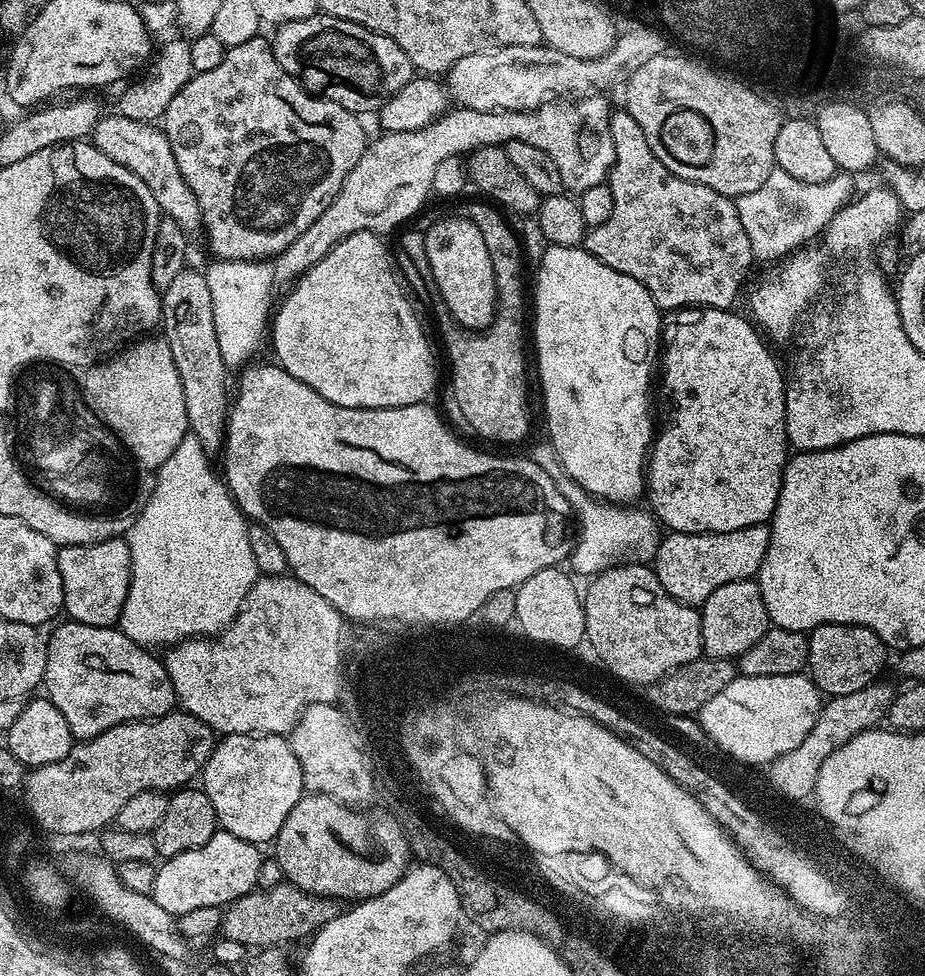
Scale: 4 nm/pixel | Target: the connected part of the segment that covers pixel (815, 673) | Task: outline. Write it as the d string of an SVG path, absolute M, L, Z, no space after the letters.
M820 624L807 633L808 662L807 675L825 697L831 698L842 694L854 694L854 690L862 690L866 686L877 683L880 671L884 668L884 652L886 645L880 641L874 630L863 628L857 624Z

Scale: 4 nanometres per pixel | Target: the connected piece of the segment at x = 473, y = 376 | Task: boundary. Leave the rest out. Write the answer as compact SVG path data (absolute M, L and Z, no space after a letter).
M480 202L484 204L472 204L469 206L468 209L466 209L466 215L469 220L473 220L475 224L478 226L478 230L482 232L482 238L486 240L486 250L490 254L490 262L494 266L494 282L496 283L496 317L492 320L492 324L483 330L469 330L461 326L456 319L453 318L451 314L447 310L440 310L440 313L437 314L436 320L438 323L440 323L440 336L442 339L444 339L444 352L446 355L448 355L448 360L450 363L452 363L452 396L454 399L456 399L456 408L458 411L460 411L460 416L462 419L465 420L466 423L469 424L470 427L473 428L474 431L477 432L478 435L481 436L484 440L497 440L500 444L512 444L515 442L515 440L520 440L523 438L524 435L528 432L528 384L526 381L524 381L524 260L522 257L520 257L520 240L518 237L515 236L514 233L512 233L512 228L510 225L507 224L506 221L504 221L505 213L501 211L499 207L493 206L491 203L488 202Z

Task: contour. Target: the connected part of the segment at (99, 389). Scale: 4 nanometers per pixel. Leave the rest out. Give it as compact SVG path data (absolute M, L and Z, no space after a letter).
M152 338L137 339L111 358L93 364L87 394L88 400L124 436L140 460L160 468L162 462L178 450L178 442L189 435L188 419L186 398L182 398L182 378L178 378L174 354L170 354L170 346L163 338L148 339Z

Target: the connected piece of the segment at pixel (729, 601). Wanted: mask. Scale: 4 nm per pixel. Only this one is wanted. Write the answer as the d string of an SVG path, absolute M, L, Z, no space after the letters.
M755 579L735 580L734 582L726 582L726 586L718 586L718 590L714 590L714 594L710 594L710 598L706 598L699 613L703 655L719 660L738 658L743 652L750 650L750 646L754 646L754 642L758 642L756 632L766 634L770 627L768 611L760 593L760 585Z

